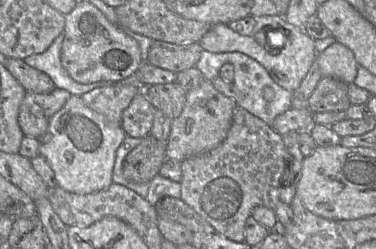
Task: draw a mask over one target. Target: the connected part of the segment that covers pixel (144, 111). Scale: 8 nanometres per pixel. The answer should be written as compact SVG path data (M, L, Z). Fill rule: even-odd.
M142 89L135 95L122 113L121 126L126 135L144 138L150 134L155 107L149 102Z

